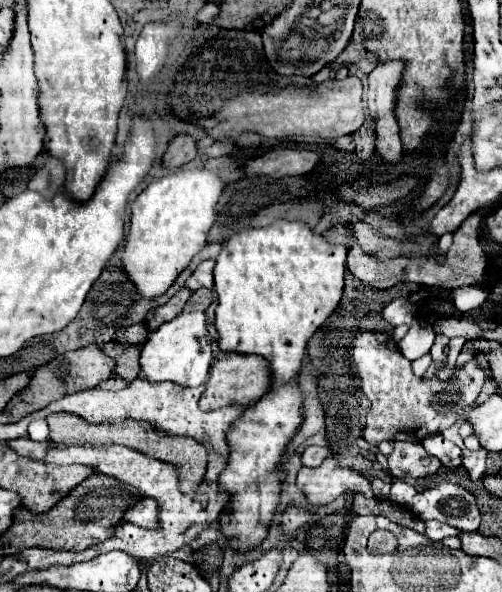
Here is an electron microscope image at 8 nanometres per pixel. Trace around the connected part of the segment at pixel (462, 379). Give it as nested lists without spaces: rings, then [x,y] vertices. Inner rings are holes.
[[[366,331],[354,339],[352,347],[354,363],[360,371],[362,391],[370,399],[372,409],[366,415],[364,439],[372,445],[380,445],[382,441],[412,441],[418,443],[426,435],[434,435],[454,425],[460,417],[464,417],[464,407],[470,407],[478,397],[482,383],[486,381],[486,373],[478,367],[476,361],[466,363],[460,369],[454,369],[450,381],[442,383],[438,377],[432,381],[424,381],[414,377],[410,361],[400,355],[394,339],[386,333]],[[418,429],[426,429],[428,433],[414,433]]]

